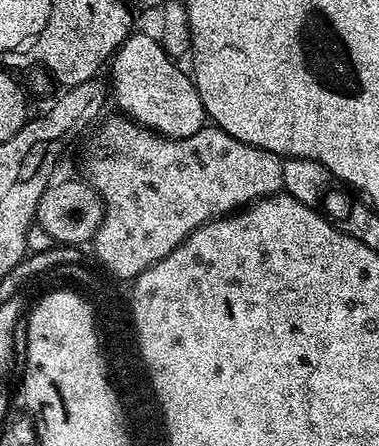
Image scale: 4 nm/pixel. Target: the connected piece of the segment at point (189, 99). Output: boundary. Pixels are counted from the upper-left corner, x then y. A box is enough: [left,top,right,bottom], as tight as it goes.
[107,31,207,140]

